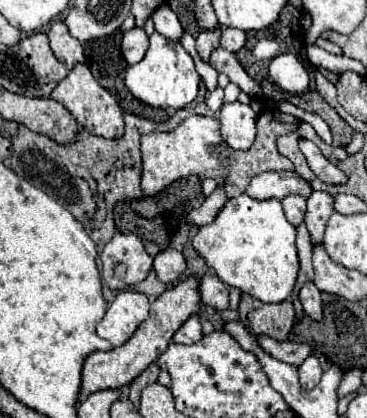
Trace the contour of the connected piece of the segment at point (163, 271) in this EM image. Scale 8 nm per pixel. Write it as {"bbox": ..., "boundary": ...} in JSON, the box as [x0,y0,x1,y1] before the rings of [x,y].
{"bbox":[153,249,187,285],"boundary":[[[165,249],[165,251],[161,251],[155,257],[153,269],[155,269],[157,277],[165,285],[173,285],[175,281],[179,281],[179,277],[187,269],[187,265],[185,265],[185,257],[183,257],[181,251],[177,251],[177,249]]]}

